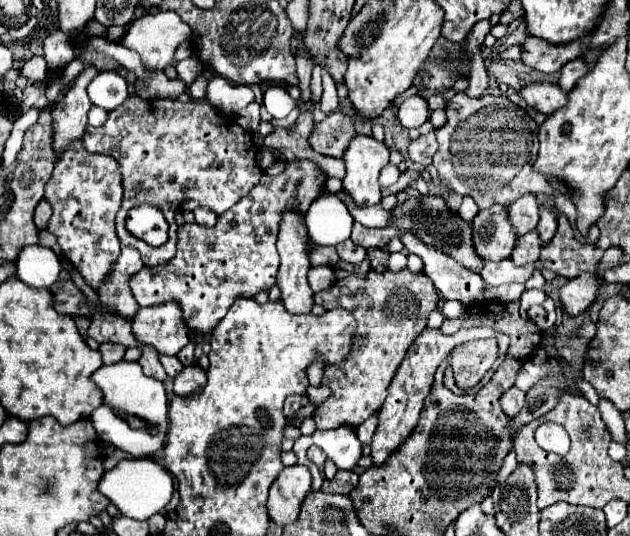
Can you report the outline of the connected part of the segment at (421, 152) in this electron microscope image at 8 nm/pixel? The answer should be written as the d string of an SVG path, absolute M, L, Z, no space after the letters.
M434 130L428 136L420 136L416 140L410 142L408 146L408 156L412 162L420 164L420 166L430 166L432 164L432 156L438 150L438 142L434 138Z

